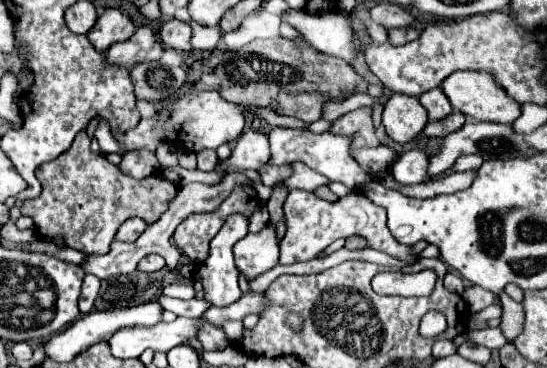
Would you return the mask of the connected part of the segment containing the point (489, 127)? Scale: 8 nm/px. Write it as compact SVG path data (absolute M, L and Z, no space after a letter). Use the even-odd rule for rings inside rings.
M466 122L460 130L448 134L442 142L444 144L442 144L440 154L432 156L430 164L428 164L428 176L432 176L432 178L446 172L456 162L456 158L462 154L478 154L484 160L488 160L488 158L510 160L516 156L524 156L524 152L528 152L528 148L530 148L524 134L514 132L514 128L510 124L496 124L496 122Z

